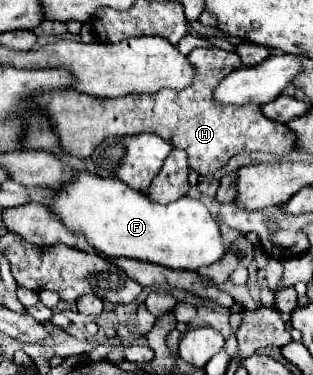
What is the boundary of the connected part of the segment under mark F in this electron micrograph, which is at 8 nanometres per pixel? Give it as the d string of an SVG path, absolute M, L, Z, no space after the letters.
M77 170L77 182L69 182L65 190L55 190L53 202L49 210L59 218L63 226L67 226L69 232L81 234L87 238L87 242L101 254L111 258L133 258L143 260L151 264L161 264L175 270L197 270L201 266L209 266L223 258L227 248L223 246L219 224L213 220L209 210L201 200L183 196L177 202L171 204L155 204L149 200L147 194L137 192L125 182L117 178L101 178L87 170Z

